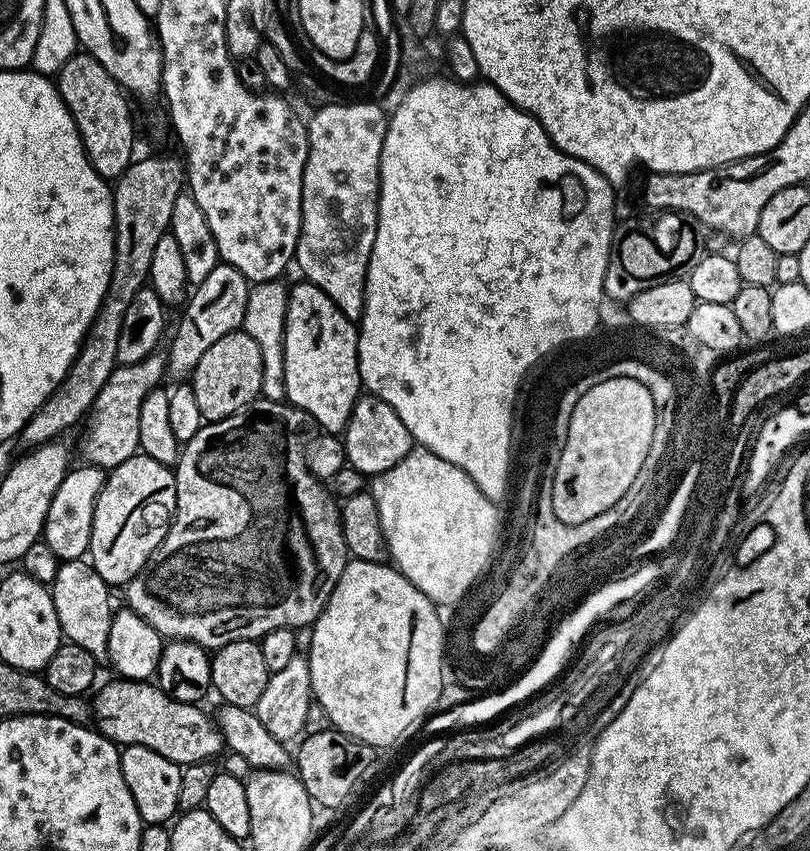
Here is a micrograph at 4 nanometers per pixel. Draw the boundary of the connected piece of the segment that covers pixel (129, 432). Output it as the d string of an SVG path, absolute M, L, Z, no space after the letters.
M157 350L142 362L122 364L112 371L108 384L102 386L102 394L98 394L92 411L86 417L88 429L80 440L80 452L91 467L111 470L126 462L126 458L137 455L140 447L138 414L142 410L142 402L161 383L160 379L165 379L167 367L167 355Z

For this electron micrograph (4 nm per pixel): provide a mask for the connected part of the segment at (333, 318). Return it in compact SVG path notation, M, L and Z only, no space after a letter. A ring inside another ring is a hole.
M307 282L291 285L284 324L285 401L300 408L317 429L328 434L343 433L356 401L362 395L358 366L358 328L334 306L334 302L318 286Z

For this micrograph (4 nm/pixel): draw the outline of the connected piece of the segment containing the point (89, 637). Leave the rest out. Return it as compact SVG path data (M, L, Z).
M81 558L61 561L57 565L55 580L49 585L49 592L58 615L61 635L69 643L89 651L97 663L107 663L110 622L114 615L113 608L110 608L110 586Z

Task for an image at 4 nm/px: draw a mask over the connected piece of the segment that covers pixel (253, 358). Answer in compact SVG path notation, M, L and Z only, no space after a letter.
M243 330L222 334L222 338L198 358L198 366L190 373L190 383L203 419L208 422L224 420L261 395L262 350Z

